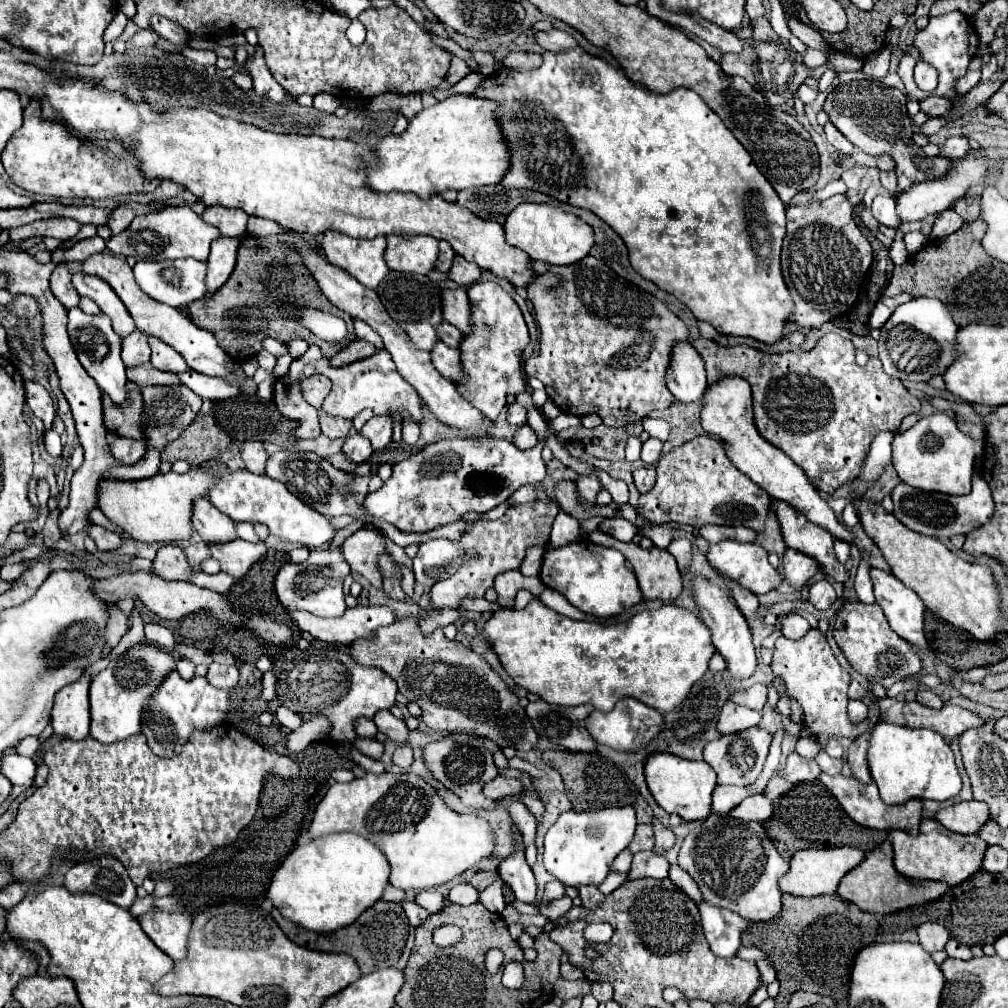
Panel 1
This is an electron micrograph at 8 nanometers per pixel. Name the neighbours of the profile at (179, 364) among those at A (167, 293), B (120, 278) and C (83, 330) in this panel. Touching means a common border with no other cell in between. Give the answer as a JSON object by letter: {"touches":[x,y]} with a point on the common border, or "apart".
{"A":"apart","B":{"touches":[173,349]},"C":"apart"}

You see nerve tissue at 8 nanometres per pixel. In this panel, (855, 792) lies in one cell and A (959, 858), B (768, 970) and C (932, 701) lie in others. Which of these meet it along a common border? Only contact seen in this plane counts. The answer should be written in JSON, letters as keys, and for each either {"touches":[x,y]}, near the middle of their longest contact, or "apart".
{"A":{"touches":[903,831]},"B":"apart","C":"apart"}

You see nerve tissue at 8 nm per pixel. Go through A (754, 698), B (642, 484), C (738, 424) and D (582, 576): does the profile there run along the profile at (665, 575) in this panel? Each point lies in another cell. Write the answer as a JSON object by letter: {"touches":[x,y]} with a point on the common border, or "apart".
{"A":"apart","B":"apart","C":"apart","D":{"touches":[626,562]}}

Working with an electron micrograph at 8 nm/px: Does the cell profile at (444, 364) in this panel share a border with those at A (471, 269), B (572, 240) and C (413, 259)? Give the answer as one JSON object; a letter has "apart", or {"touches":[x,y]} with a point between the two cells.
{"A":"apart","B":"apart","C":"apart"}

